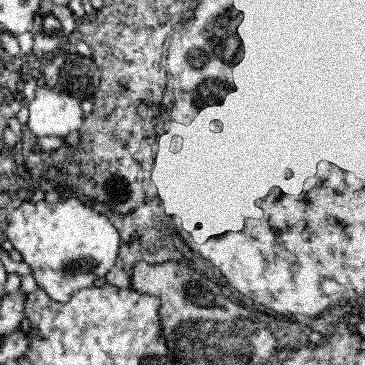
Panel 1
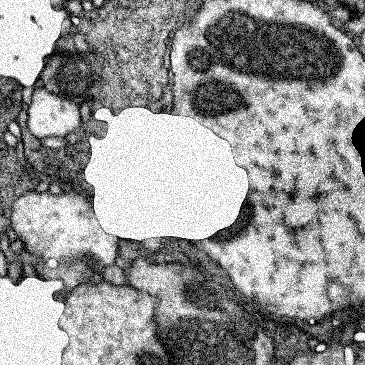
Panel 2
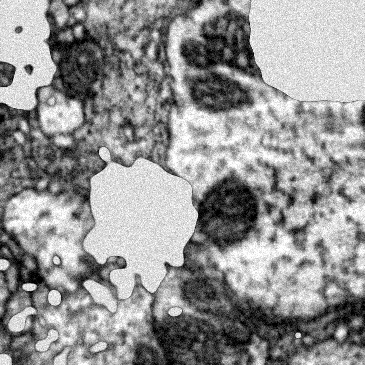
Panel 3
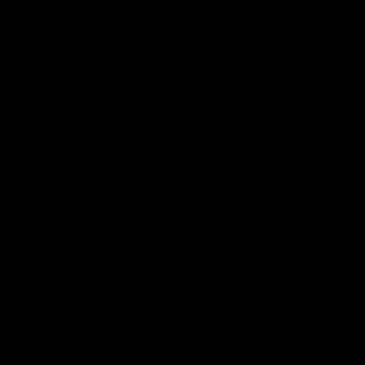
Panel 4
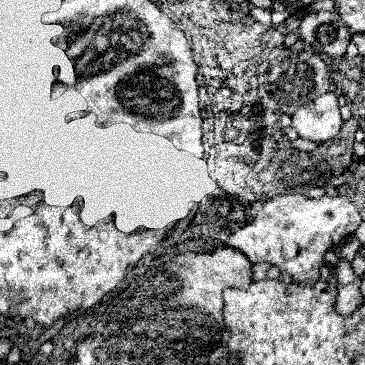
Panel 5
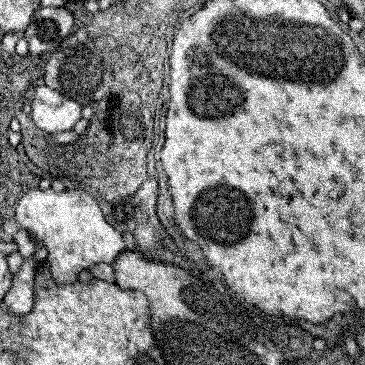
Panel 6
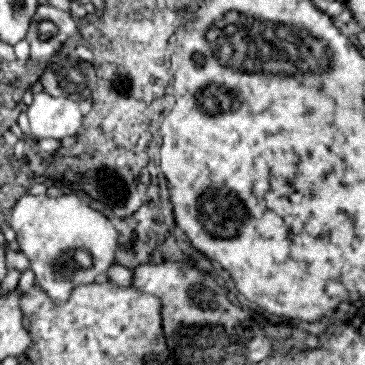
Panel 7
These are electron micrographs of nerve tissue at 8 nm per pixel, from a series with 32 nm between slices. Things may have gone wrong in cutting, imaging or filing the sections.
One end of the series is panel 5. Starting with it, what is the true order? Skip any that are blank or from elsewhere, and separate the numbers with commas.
5, 6, 3, 2, 1, 7

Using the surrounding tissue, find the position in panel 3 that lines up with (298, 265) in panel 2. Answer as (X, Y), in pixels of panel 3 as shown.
(296, 265)

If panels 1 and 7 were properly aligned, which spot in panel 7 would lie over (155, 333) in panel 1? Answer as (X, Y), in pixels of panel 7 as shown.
(154, 332)

